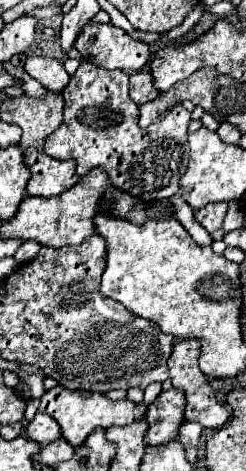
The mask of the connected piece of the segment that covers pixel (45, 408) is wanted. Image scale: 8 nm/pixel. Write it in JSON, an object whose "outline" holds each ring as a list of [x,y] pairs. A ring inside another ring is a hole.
{"outline":[[[61,385],[45,391],[45,395],[41,397],[41,405],[39,411],[51,415],[63,433],[63,439],[67,439],[73,447],[79,447],[79,443],[83,443],[83,439],[87,439],[87,435],[95,429],[95,427],[111,427],[111,425],[127,425],[135,421],[135,403],[131,403],[129,399],[121,399],[121,401],[111,401],[107,399],[107,395],[103,393],[87,393],[87,391],[69,391]]]}

